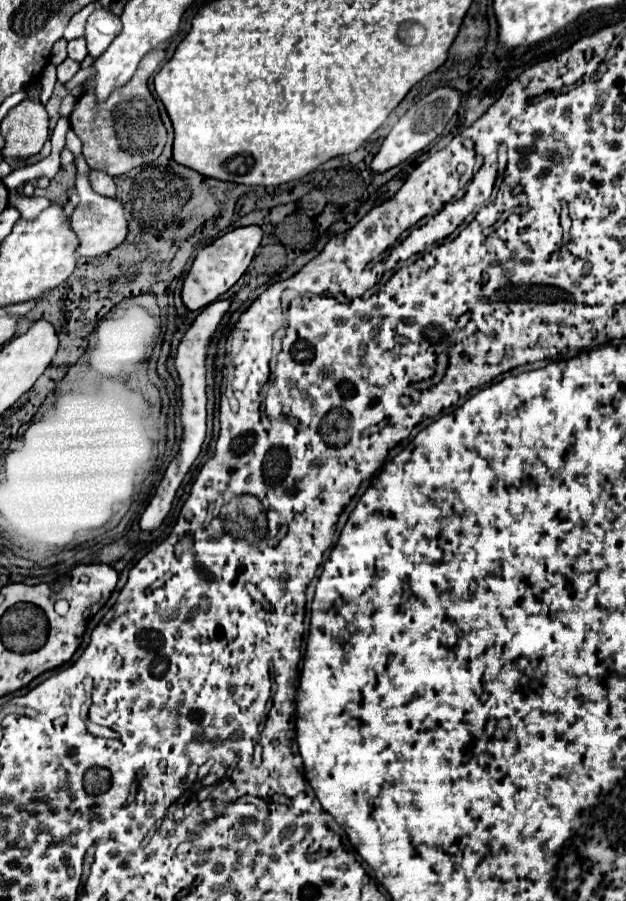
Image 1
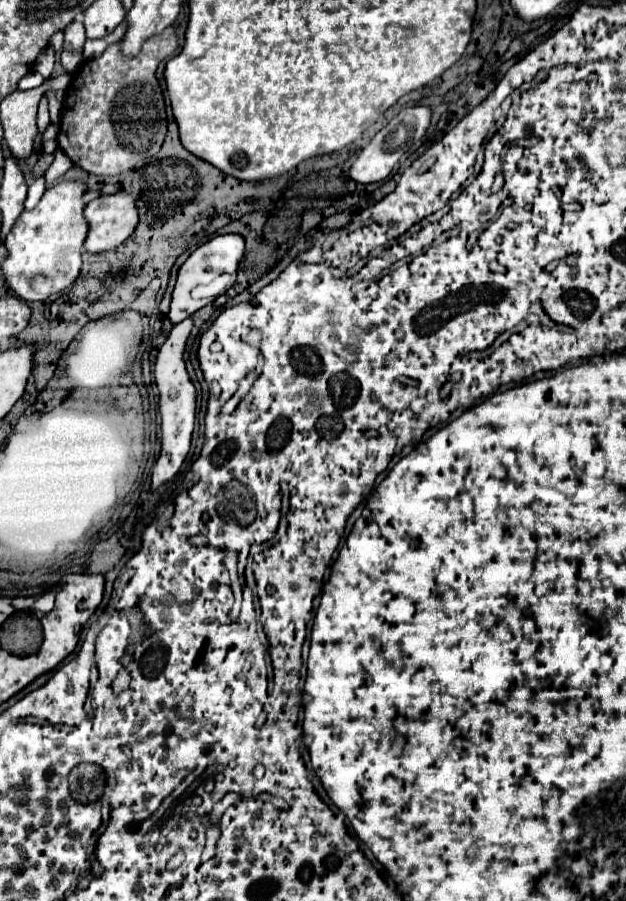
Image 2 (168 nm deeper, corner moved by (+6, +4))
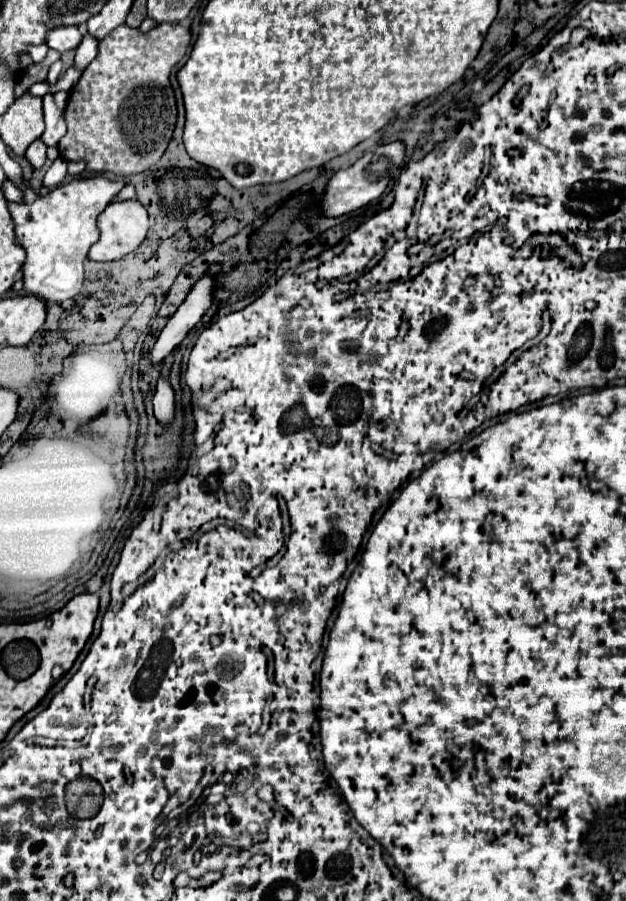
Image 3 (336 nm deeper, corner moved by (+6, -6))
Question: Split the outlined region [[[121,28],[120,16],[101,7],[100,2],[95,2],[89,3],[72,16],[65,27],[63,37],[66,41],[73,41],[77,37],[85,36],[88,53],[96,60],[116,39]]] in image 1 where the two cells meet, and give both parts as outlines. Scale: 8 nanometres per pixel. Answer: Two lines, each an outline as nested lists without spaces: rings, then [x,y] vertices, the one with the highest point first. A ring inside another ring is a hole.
[[[95,2],[94,12],[88,17],[85,26],[85,38],[90,57],[95,60],[100,57],[119,35],[121,28],[120,16],[101,7],[100,2]]]
[[[89,3],[86,7],[81,8],[81,11],[72,16],[68,25],[65,27],[63,37],[66,41],[73,41],[77,37],[85,36],[86,21],[90,14],[94,12],[95,3]]]

